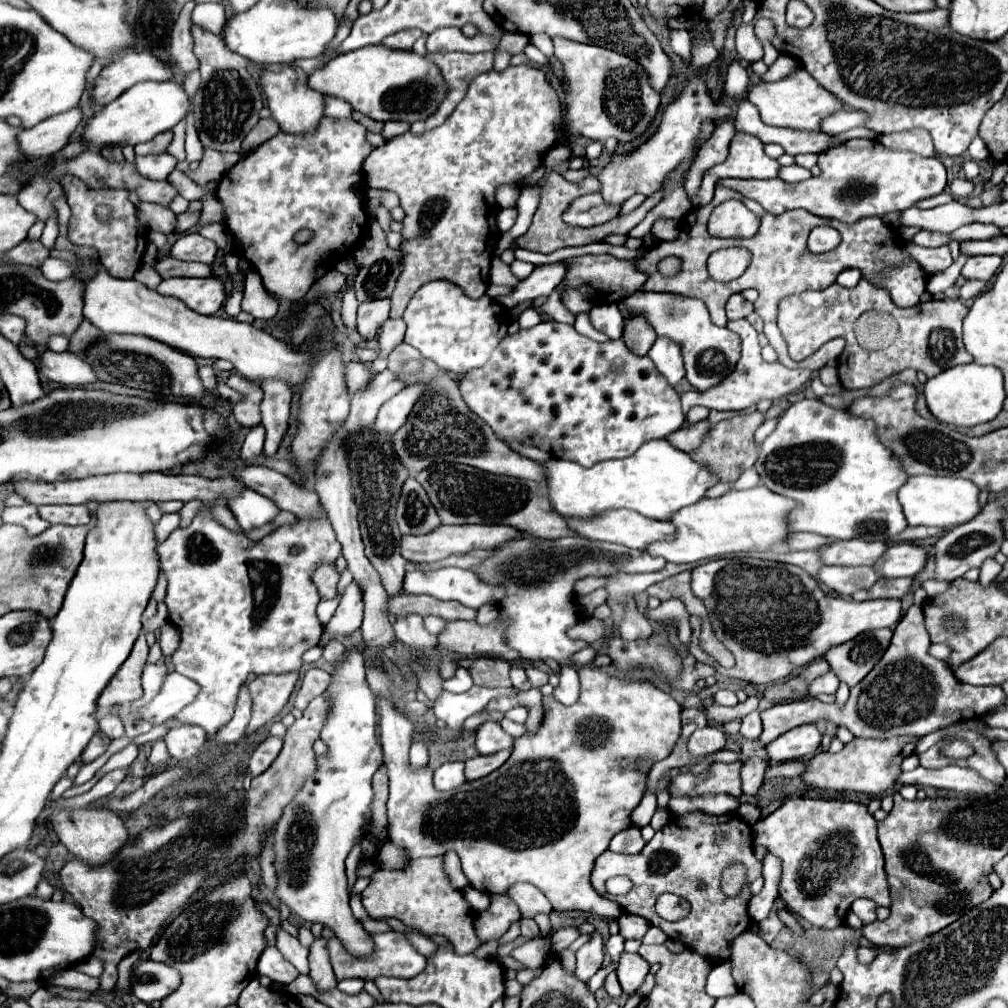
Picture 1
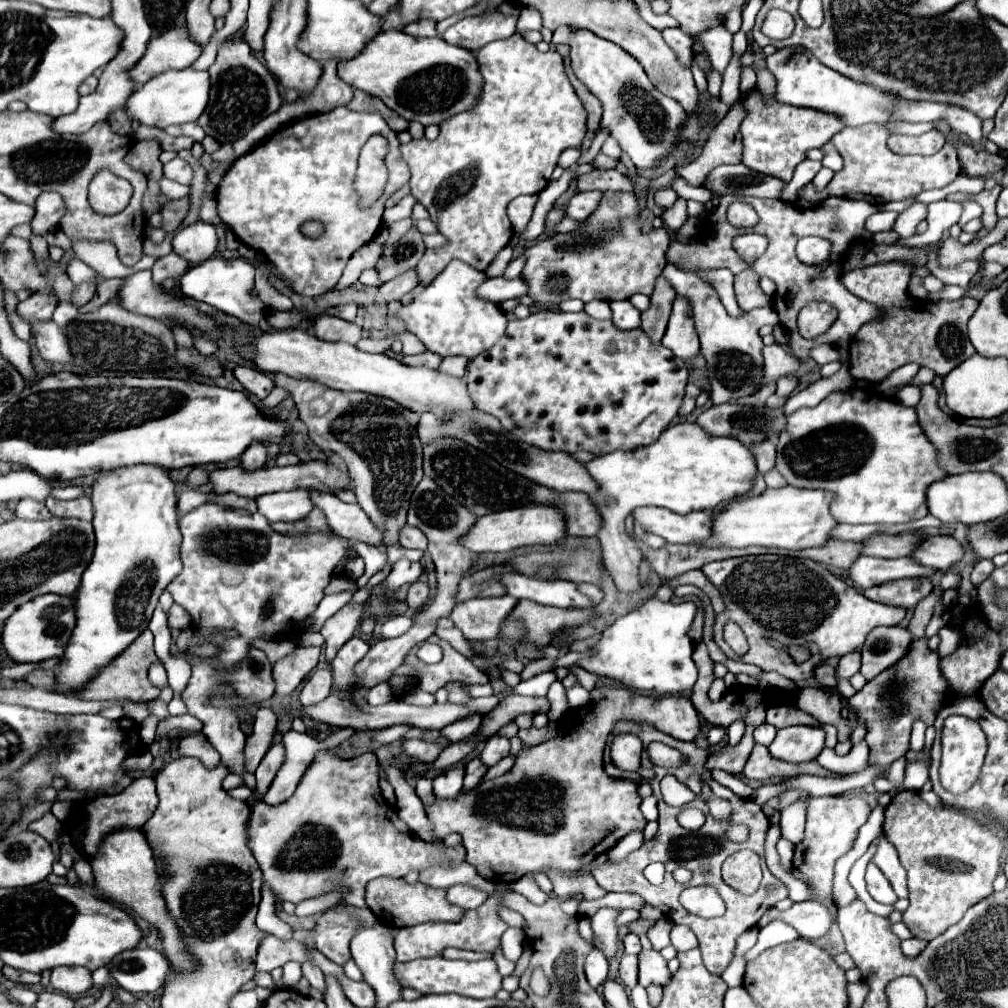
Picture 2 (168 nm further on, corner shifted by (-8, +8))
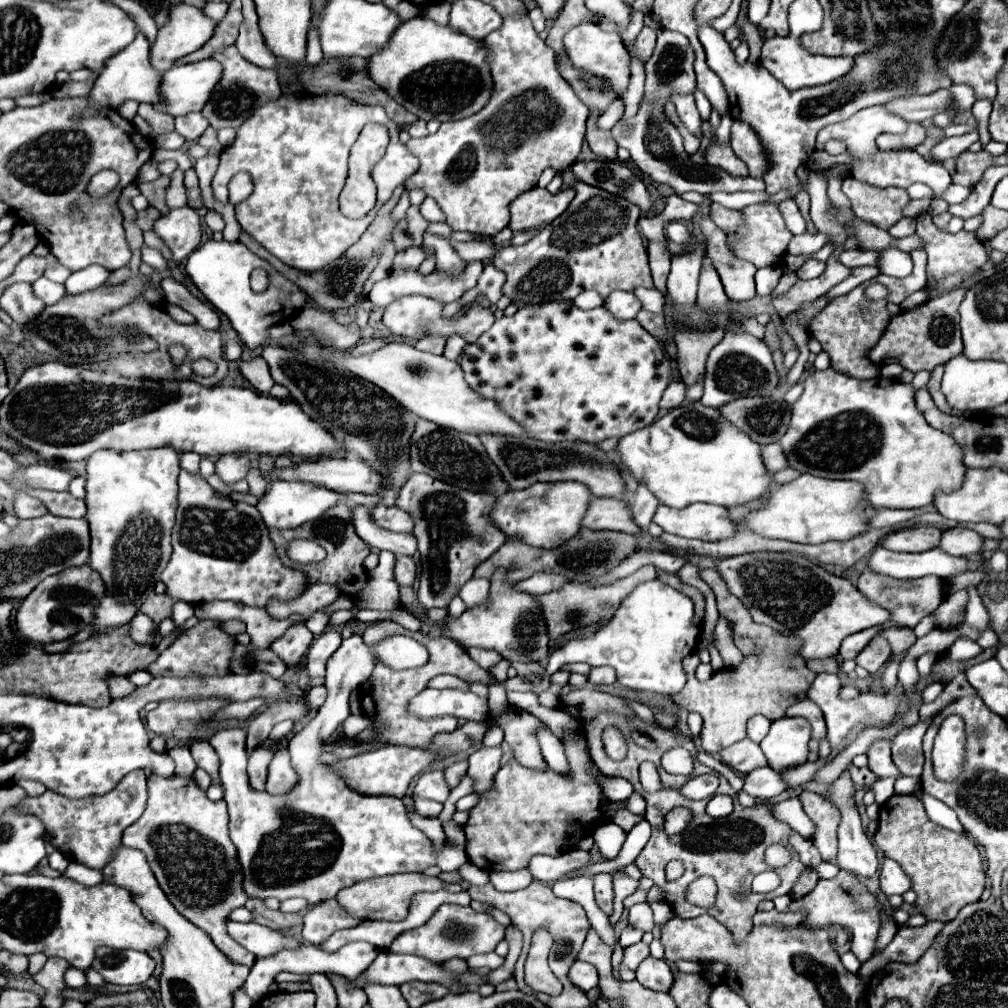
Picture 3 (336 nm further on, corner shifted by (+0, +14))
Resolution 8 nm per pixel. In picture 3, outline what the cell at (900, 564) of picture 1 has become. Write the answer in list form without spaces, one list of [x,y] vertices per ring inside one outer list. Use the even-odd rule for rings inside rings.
[[[950,528],[950,530],[944,530],[940,534],[940,542],[936,548],[940,548],[942,552],[950,554],[950,556],[966,556],[966,554],[976,554],[982,546],[982,538],[968,530],[968,528]]]

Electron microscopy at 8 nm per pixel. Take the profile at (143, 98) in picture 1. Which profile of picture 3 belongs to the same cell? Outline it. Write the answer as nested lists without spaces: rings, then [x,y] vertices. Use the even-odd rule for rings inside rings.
[[[200,60],[184,66],[172,66],[162,74],[160,96],[162,104],[154,108],[168,112],[172,118],[188,112],[200,112],[208,102],[214,86],[222,74],[220,64],[214,60]]]

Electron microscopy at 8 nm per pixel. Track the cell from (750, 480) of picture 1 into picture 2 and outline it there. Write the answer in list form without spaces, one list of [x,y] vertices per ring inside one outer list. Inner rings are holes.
[[[770,470],[770,472],[764,476],[764,480],[766,480],[768,488],[782,488],[782,486],[786,486],[786,484],[788,484],[788,482],[786,482],[786,478],[784,478],[778,470]]]

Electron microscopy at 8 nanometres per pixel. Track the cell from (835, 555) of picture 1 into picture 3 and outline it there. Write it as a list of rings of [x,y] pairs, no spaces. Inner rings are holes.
[[[914,526],[906,530],[890,532],[886,538],[882,538],[880,546],[892,552],[924,552],[938,544],[940,528],[936,526]]]

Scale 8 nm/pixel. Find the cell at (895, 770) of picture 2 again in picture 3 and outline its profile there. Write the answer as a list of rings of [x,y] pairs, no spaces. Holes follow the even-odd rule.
[[[882,778],[882,780],[878,780],[874,786],[872,786],[872,792],[876,794],[876,802],[878,804],[884,804],[892,794],[894,794],[894,782],[896,782],[896,778]]]

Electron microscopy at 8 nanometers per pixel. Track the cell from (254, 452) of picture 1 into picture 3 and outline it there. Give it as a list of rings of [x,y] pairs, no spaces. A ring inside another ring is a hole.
[[[226,454],[216,462],[216,474],[226,484],[232,484],[232,482],[246,478],[248,470],[250,470],[248,454]]]

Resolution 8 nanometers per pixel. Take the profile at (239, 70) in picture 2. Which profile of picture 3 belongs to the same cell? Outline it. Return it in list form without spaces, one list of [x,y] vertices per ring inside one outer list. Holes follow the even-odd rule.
[[[236,46],[216,50],[212,54],[212,60],[220,62],[224,72],[222,72],[220,84],[216,84],[216,92],[212,92],[208,104],[202,108],[200,114],[216,130],[220,130],[220,128],[240,128],[240,124],[244,124],[248,112],[254,112],[256,108],[260,108],[260,104],[268,104],[268,100],[276,100],[282,94],[276,72],[250,64],[248,60],[244,60],[240,56]]]

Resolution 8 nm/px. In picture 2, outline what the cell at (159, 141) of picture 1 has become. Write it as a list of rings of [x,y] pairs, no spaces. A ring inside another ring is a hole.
[[[188,122],[188,124],[182,124],[182,126],[168,126],[166,132],[168,132],[170,136],[190,136],[190,138],[194,138],[196,142],[202,142],[202,138],[206,136],[204,130],[202,130],[196,122]]]

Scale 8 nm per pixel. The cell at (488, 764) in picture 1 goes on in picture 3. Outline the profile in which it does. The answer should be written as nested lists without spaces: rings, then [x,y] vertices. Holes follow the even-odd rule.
[[[460,760],[460,762],[454,762],[452,766],[446,768],[446,782],[450,784],[450,788],[458,786],[458,782],[466,776],[468,772],[468,760]]]

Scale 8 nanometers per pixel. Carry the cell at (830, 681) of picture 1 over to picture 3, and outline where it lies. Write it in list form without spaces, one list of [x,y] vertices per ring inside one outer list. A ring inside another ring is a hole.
[[[874,626],[874,628],[866,628],[866,630],[860,630],[860,632],[856,632],[856,634],[850,634],[844,642],[842,642],[842,646],[840,646],[840,658],[842,660],[852,660],[852,658],[856,658],[856,654],[872,640],[872,636],[878,632],[880,628],[878,626]]]

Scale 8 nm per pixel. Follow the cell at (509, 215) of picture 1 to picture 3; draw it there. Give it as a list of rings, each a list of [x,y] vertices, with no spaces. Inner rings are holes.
[[[568,186],[556,194],[550,194],[546,188],[532,188],[520,194],[510,206],[510,228],[528,230],[540,224],[550,224],[558,218],[574,200],[574,188]]]

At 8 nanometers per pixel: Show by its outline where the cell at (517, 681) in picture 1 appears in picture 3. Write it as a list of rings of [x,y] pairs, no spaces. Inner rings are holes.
[[[468,648],[468,654],[470,654],[470,658],[472,658],[474,662],[478,662],[482,668],[492,668],[492,666],[496,666],[496,664],[502,660],[502,656],[500,656],[498,652],[488,650],[488,648]]]

